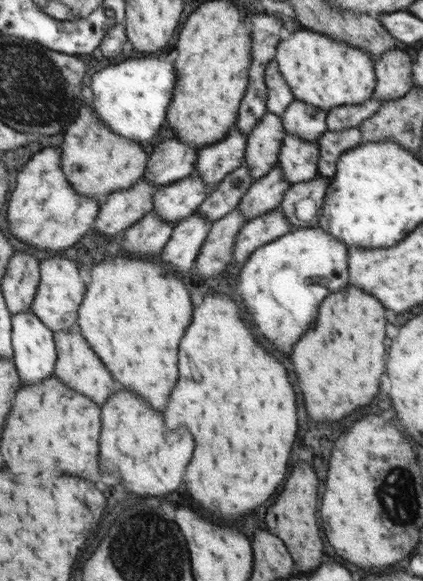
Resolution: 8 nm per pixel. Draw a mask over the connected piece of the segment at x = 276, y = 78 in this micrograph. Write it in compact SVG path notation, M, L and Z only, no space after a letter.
M275 59L269 62L264 73L268 88L266 108L269 113L275 113L281 116L284 110L289 107L291 101L295 99L294 94L280 73L278 62Z

